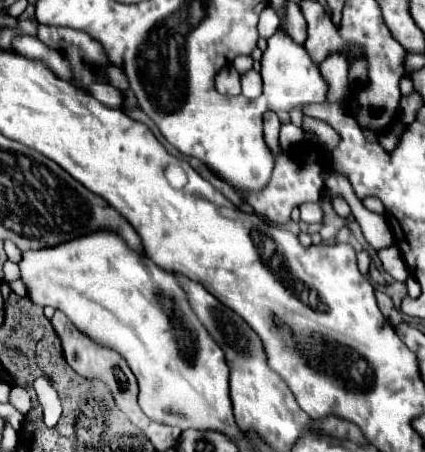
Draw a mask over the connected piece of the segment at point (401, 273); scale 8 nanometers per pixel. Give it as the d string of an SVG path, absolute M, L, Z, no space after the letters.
M396 244L379 252L379 258L383 262L383 268L387 274L391 274L395 280L405 282L409 278L409 270L402 258L401 252Z

